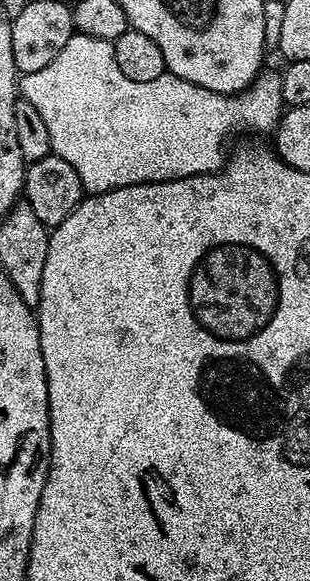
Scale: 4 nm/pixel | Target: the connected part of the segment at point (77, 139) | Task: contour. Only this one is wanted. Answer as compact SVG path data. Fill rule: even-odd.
M74 34L43 70L24 73L19 80L19 92L43 118L50 134L52 155L75 166L82 189L89 194L222 171L227 163L225 143L232 132L250 128L253 132L272 133L287 108L280 71L262 70L245 91L236 94L195 86L195 82L172 76L168 71L154 80L139 82L119 70L113 41L80 34Z

